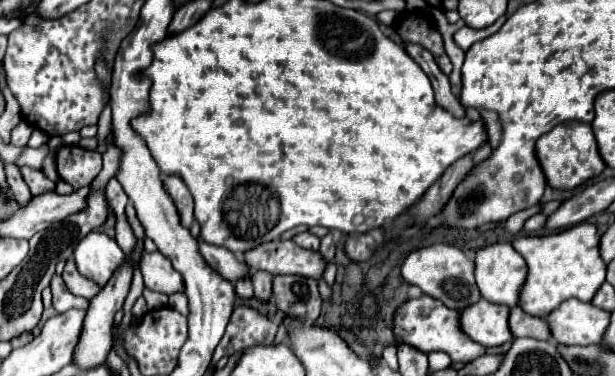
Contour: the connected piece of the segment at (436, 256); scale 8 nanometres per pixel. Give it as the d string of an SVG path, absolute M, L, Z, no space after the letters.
M435 243L417 251L411 251L403 265L401 265L401 277L409 283L409 285L417 285L425 295L439 299L443 305L447 305L449 309L465 309L467 305L473 305L475 301L481 299L481 293L475 285L475 277L473 277L473 261L465 257L465 253L459 247L453 245L445 245L445 243Z

